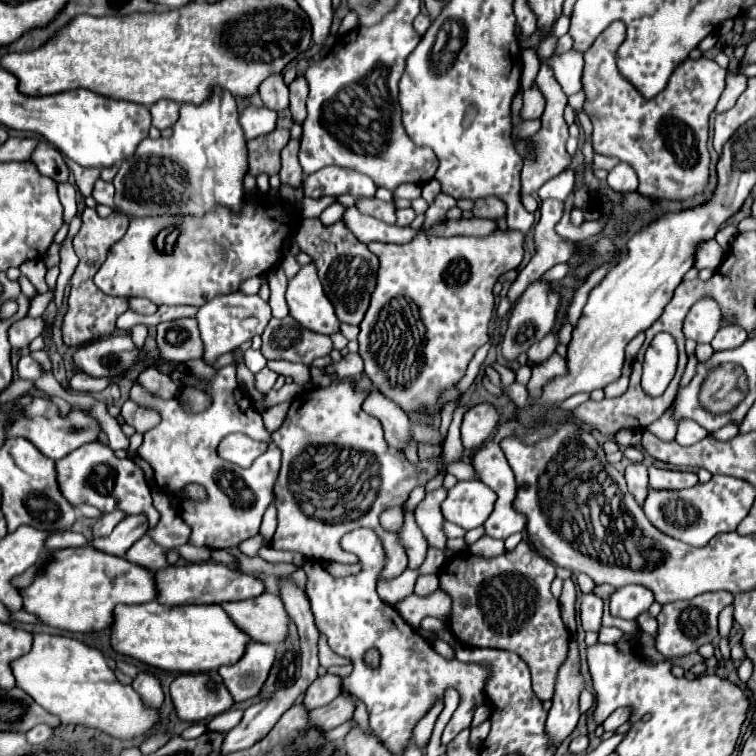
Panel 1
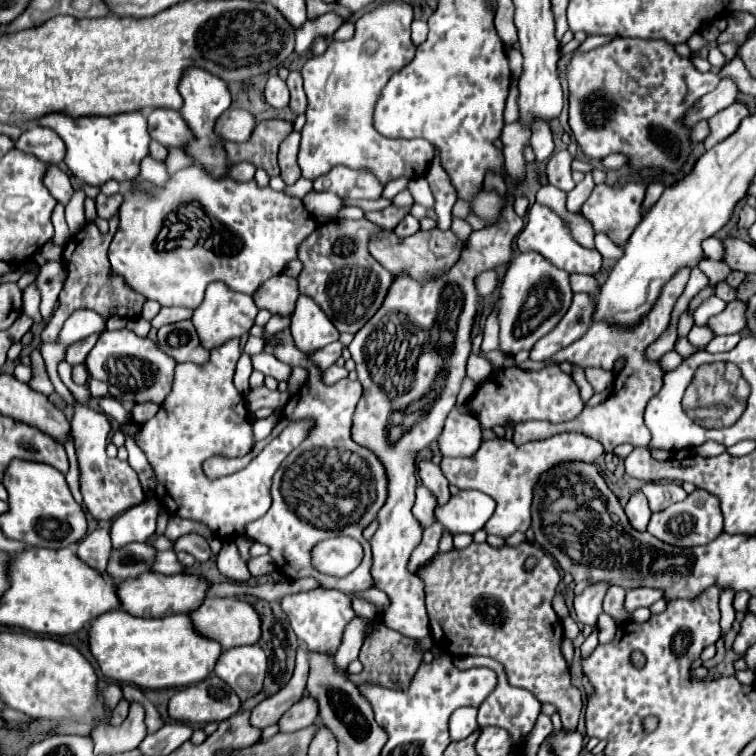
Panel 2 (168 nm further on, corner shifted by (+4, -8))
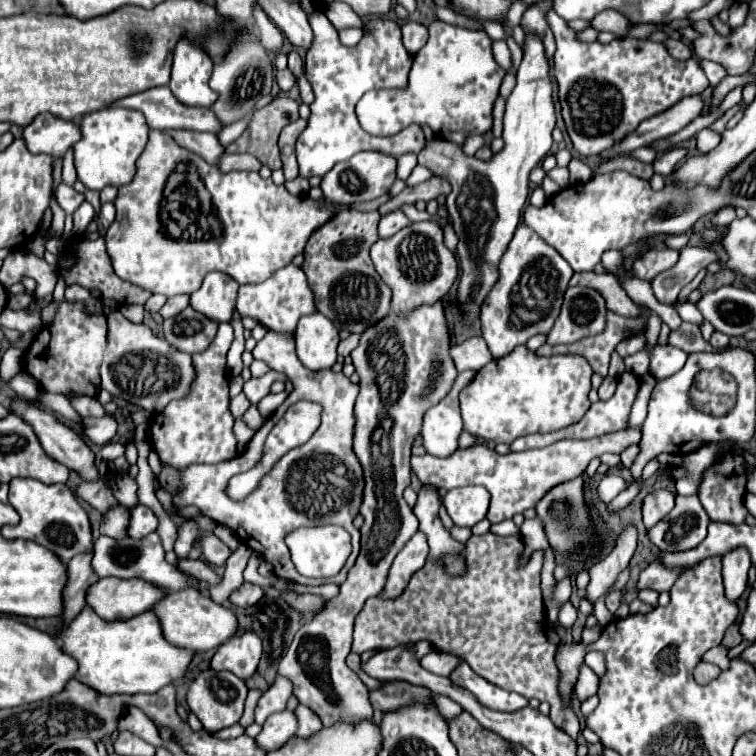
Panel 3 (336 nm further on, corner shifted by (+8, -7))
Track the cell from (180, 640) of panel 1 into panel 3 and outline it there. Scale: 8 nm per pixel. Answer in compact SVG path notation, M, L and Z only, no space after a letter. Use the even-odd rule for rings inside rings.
M84 608L64 630L62 650L78 662L78 680L100 694L154 694L186 676L196 652L170 644L154 612L128 620L102 620L92 608Z

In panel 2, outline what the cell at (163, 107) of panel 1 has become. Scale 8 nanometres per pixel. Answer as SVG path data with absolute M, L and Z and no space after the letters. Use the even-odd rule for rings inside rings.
M158 107L148 113L148 133L154 141L162 143L164 147L178 147L178 149L182 149L194 139L180 111L166 107Z

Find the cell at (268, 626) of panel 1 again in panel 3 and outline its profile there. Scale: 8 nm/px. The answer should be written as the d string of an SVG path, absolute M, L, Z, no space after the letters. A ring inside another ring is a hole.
M192 588L166 594L166 598L158 602L152 612L158 614L160 624L164 628L164 636L168 638L170 644L188 648L194 652L214 650L220 644L228 642L238 632L238 618L230 608L216 604L210 596L202 596L198 590L192 590Z

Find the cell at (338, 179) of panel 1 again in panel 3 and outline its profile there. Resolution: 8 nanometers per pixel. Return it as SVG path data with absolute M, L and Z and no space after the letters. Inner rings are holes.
M360 152L346 162L338 162L330 172L326 172L322 176L320 188L330 202L352 204L362 200L374 200L386 194L394 180L396 180L396 158L378 154L378 152Z

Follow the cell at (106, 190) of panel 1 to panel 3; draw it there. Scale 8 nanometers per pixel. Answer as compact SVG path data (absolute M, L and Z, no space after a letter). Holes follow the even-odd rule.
M112 202L102 204L98 218L100 218L100 224L102 224L104 228L108 228L108 226L112 224L112 220L114 220L114 204L112 204Z

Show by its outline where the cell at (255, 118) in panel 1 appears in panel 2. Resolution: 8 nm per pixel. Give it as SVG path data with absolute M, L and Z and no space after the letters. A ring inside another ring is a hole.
M228 109L216 119L214 133L226 141L242 143L250 139L254 127L256 127L256 119L252 113L248 113L246 109Z

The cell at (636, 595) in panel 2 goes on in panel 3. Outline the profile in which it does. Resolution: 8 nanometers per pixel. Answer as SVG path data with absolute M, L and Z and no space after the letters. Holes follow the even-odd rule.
M652 562L646 570L640 572L638 590L650 588L650 590L656 590L656 592L666 592L666 590L672 588L676 578L678 578L676 570L668 570L660 562Z

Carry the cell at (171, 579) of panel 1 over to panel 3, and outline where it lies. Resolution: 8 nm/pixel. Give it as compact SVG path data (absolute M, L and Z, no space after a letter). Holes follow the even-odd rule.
M100 578L88 588L88 606L104 620L128 620L140 612L148 612L162 600L166 592L142 578Z

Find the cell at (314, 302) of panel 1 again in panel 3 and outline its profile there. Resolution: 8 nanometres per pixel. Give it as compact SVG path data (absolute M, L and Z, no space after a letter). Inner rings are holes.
M320 312L298 320L296 354L300 362L310 370L330 368L336 362L336 346L340 342L336 326Z

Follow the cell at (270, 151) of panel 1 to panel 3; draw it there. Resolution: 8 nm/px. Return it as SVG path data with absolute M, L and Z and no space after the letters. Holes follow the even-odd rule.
M288 96L274 98L268 106L254 112L244 134L238 140L234 140L226 148L226 152L252 154L270 170L278 170L282 168L280 152L276 144L278 134L286 124L296 122L296 120L298 120L298 102L290 100Z

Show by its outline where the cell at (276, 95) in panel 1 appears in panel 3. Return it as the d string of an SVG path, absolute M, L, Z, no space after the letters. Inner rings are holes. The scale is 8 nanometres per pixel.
M286 68L286 70L276 72L276 84L280 86L280 90L282 90L282 92L288 92L288 90L290 90L290 88L296 84L296 80L294 80L292 72Z

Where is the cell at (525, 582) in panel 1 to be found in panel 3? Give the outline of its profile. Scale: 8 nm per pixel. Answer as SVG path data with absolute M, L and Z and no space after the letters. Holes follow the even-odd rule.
M472 536L464 550L462 558L466 562L466 574L462 576L450 576L446 572L446 564L440 560L428 560L426 566L422 566L408 582L404 592L398 598L370 598L362 612L356 616L354 624L354 644L352 650L356 654L362 654L372 648L394 648L398 644L406 642L418 642L428 640L436 650L454 654L462 660L466 660L476 674L486 678L488 682L522 694L526 698L538 698L540 702L550 704L549 716L552 722L562 728L572 738L578 736L580 724L578 716L574 712L572 702L564 704L564 698L560 694L560 672L556 666L556 644L548 640L546 636L546 610L542 602L540 592L540 570L544 564L544 552L536 550L524 568L516 568L516 560L520 552L524 550L520 536Z

